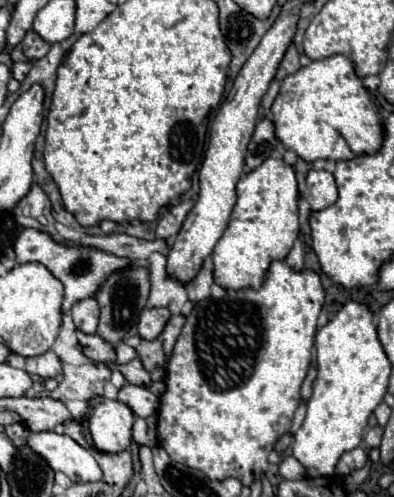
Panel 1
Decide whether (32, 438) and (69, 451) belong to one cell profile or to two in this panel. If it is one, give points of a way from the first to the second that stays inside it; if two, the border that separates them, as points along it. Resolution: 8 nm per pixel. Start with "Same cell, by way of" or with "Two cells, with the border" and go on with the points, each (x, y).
Same cell, by way of (60, 446)

